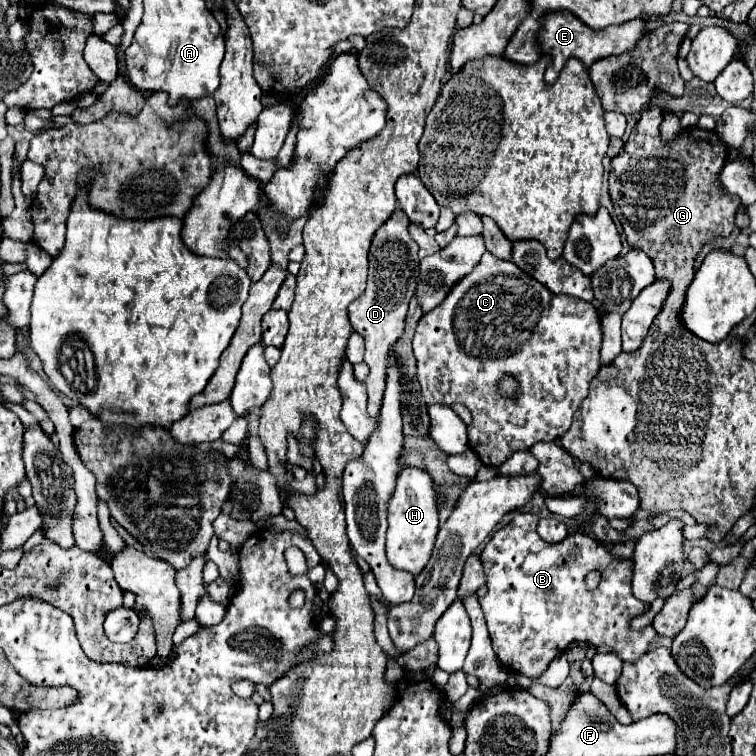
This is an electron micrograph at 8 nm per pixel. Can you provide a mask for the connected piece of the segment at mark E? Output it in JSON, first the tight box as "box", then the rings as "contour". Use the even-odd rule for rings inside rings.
{"box":[539,10,647,84],"contour":[[[565,10],[563,12],[551,12],[551,14],[547,14],[543,18],[543,30],[541,30],[541,36],[539,36],[539,42],[541,42],[543,52],[553,56],[553,64],[545,72],[545,82],[547,84],[553,84],[557,80],[563,64],[569,58],[579,58],[585,66],[591,66],[599,58],[605,58],[605,56],[611,56],[611,54],[621,54],[625,50],[631,50],[631,46],[637,46],[639,38],[645,36],[645,34],[647,34],[647,28],[645,28],[645,20],[641,20],[641,18],[631,20],[631,22],[625,22],[621,26],[609,26],[605,30],[593,30],[593,28],[585,26],[571,12],[565,12]]]}

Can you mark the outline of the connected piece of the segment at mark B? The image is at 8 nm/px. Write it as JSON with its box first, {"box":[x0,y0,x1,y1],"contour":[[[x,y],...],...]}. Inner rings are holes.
{"box":[481,512,657,676],"contour":[[[519,512],[511,524],[497,530],[489,544],[481,552],[481,560],[487,574],[487,596],[481,598],[481,608],[487,620],[487,628],[491,634],[493,650],[499,662],[525,676],[539,676],[549,662],[561,654],[571,642],[587,642],[591,646],[607,646],[625,662],[635,662],[649,652],[651,642],[657,638],[653,624],[647,626],[643,632],[631,630],[631,620],[649,612],[651,606],[645,606],[639,598],[633,596],[631,580],[633,580],[633,560],[617,558],[605,544],[597,542],[595,538],[577,532],[569,534],[563,542],[549,544],[537,534],[539,518],[535,514]],[[591,570],[601,572],[601,584],[595,590],[585,588],[585,576]]]}

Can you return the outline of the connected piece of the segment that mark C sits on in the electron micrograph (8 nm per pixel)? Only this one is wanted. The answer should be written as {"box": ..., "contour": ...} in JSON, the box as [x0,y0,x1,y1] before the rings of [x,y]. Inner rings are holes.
{"box":[413,252,603,466],"contour":[[[485,252],[473,272],[449,290],[445,302],[421,316],[413,336],[417,380],[427,406],[453,406],[453,402],[459,402],[469,408],[473,414],[469,426],[471,450],[483,464],[499,466],[513,452],[527,450],[537,442],[553,442],[569,430],[575,412],[589,394],[591,378],[601,368],[601,338],[603,330],[599,314],[589,302],[565,294],[553,294],[513,262]],[[503,374],[513,374],[519,380],[519,398],[507,400],[499,396],[497,382]]]}

